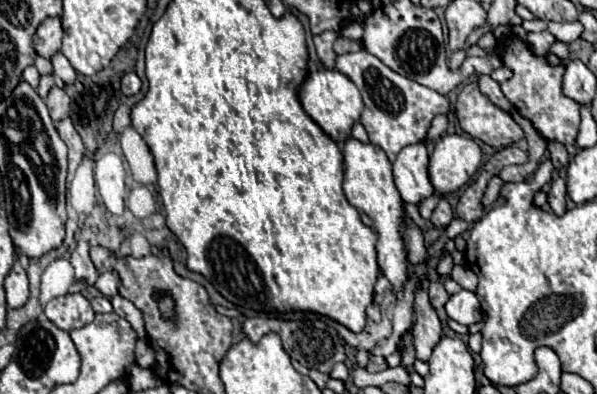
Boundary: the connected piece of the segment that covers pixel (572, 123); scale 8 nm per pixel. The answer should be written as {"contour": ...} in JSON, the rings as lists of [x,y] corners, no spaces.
{"contour":[[[509,34],[499,42],[503,64],[513,70],[513,78],[501,84],[507,100],[539,130],[539,134],[547,140],[557,140],[561,144],[575,144],[581,124],[581,106],[575,100],[569,100],[561,92],[563,82],[563,66],[549,66],[545,58],[537,58],[527,44],[523,44],[517,36]]]}

